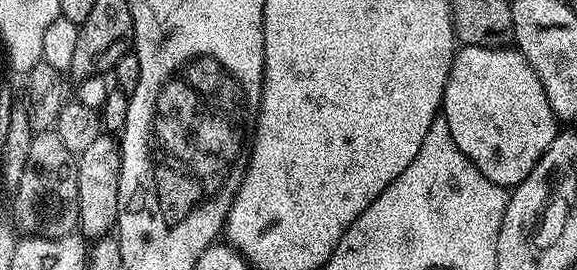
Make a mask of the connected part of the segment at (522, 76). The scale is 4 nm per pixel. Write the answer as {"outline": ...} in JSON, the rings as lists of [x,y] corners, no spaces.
{"outline":[[[462,46],[456,52],[441,115],[449,123],[453,143],[493,183],[504,187],[520,185],[553,143],[557,122],[545,99],[541,79],[529,63],[511,47],[490,49]]]}

